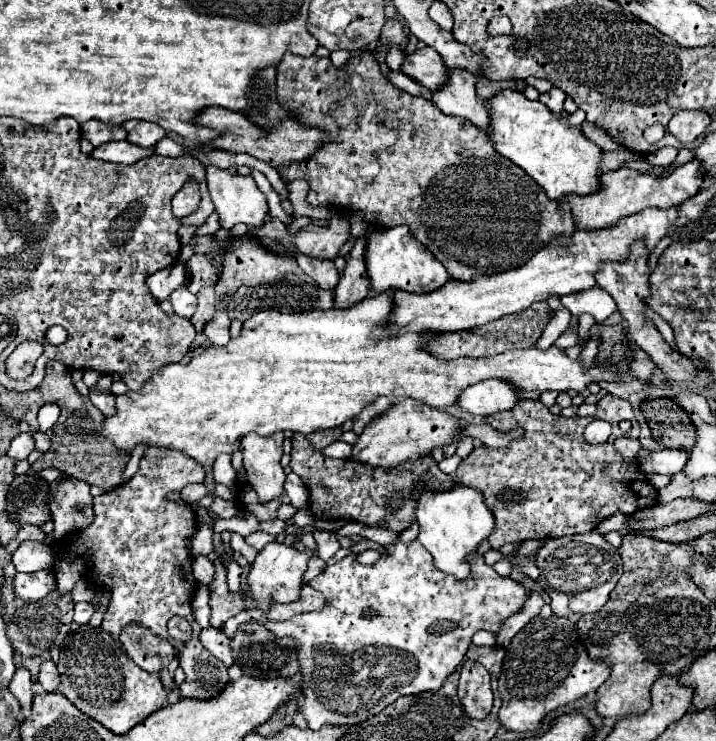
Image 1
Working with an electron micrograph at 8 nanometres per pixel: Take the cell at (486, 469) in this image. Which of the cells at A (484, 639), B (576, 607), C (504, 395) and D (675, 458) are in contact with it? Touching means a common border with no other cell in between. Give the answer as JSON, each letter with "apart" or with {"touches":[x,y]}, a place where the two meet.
{"A":"apart","B":{"touches":[570,535]},"C":{"touches":[505,411]},"D":{"touches":[640,468]}}

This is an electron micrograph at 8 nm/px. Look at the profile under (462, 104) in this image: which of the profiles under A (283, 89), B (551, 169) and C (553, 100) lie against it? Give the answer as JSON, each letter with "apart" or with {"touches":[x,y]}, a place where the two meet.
{"A":{"touches":[457,116]},"B":{"touches":[488,120]},"C":"apart"}

